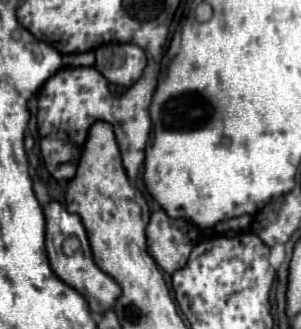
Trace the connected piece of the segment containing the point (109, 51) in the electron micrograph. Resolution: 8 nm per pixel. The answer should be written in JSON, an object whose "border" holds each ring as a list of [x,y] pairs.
{"border":[[[108,42],[98,46],[94,54],[96,70],[112,84],[118,84],[118,80],[138,80],[146,66],[144,50],[136,44]]]}

